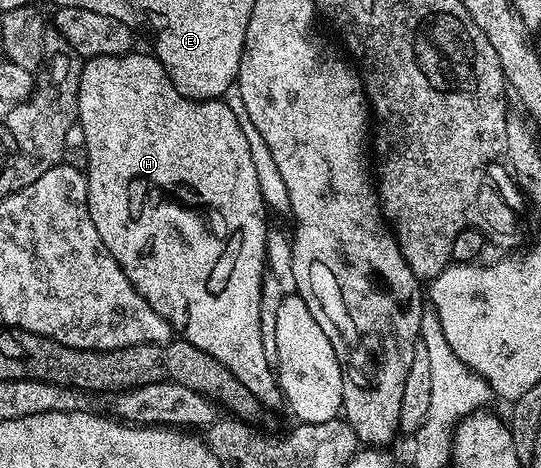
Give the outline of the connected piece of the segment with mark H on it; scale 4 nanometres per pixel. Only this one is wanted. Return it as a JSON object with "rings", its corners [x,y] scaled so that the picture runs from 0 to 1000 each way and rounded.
{"rings":[[[281,113],[270,118],[185,118],[168,128],[172,160],[152,158],[146,173],[146,233],[142,252],[159,286],[153,331],[165,338],[161,380],[165,385],[165,453],[168,472],[176,472],[176,489],[183,489],[183,506],[190,506],[190,524],[220,558],[227,583],[244,600],[246,615],[275,645],[279,660],[294,669],[294,677],[307,682],[322,709],[333,722],[344,724],[353,737],[390,754],[449,823],[457,823],[460,838],[471,846],[501,848],[501,831],[516,831],[508,784],[494,776],[492,748],[486,746],[484,705],[481,703],[481,622],[482,603],[494,585],[494,547],[490,541],[490,459],[494,444],[490,423],[479,404],[479,378],[471,372],[473,340],[457,301],[449,276],[442,267],[442,250],[427,241],[414,209],[405,212],[348,212],[316,173],[316,165],[301,147],[298,128]]]}

